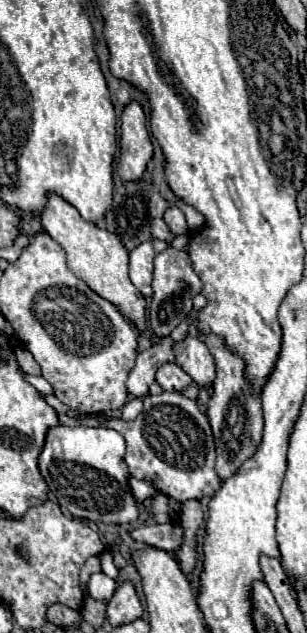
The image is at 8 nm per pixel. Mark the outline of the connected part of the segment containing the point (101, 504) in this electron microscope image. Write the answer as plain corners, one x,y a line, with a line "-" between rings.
55,426
49,430
39,456
39,470
59,506
71,516
121,526
139,518
139,502
131,492
123,454
125,440
117,430
105,426

